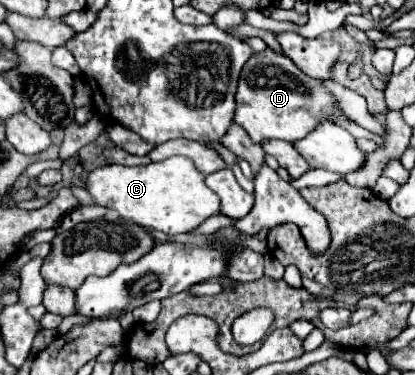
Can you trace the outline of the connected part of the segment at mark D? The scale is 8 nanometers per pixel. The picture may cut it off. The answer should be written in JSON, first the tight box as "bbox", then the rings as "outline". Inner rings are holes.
{"bbox":[234,47,340,143],"outline":[[[270,47],[262,53],[254,53],[242,69],[234,121],[256,143],[264,143],[268,139],[296,143],[298,139],[304,139],[318,123],[332,121],[336,113],[340,113],[336,109],[336,99],[324,83],[310,79],[286,55],[276,53]],[[304,89],[308,89],[308,93],[302,93]]]}

